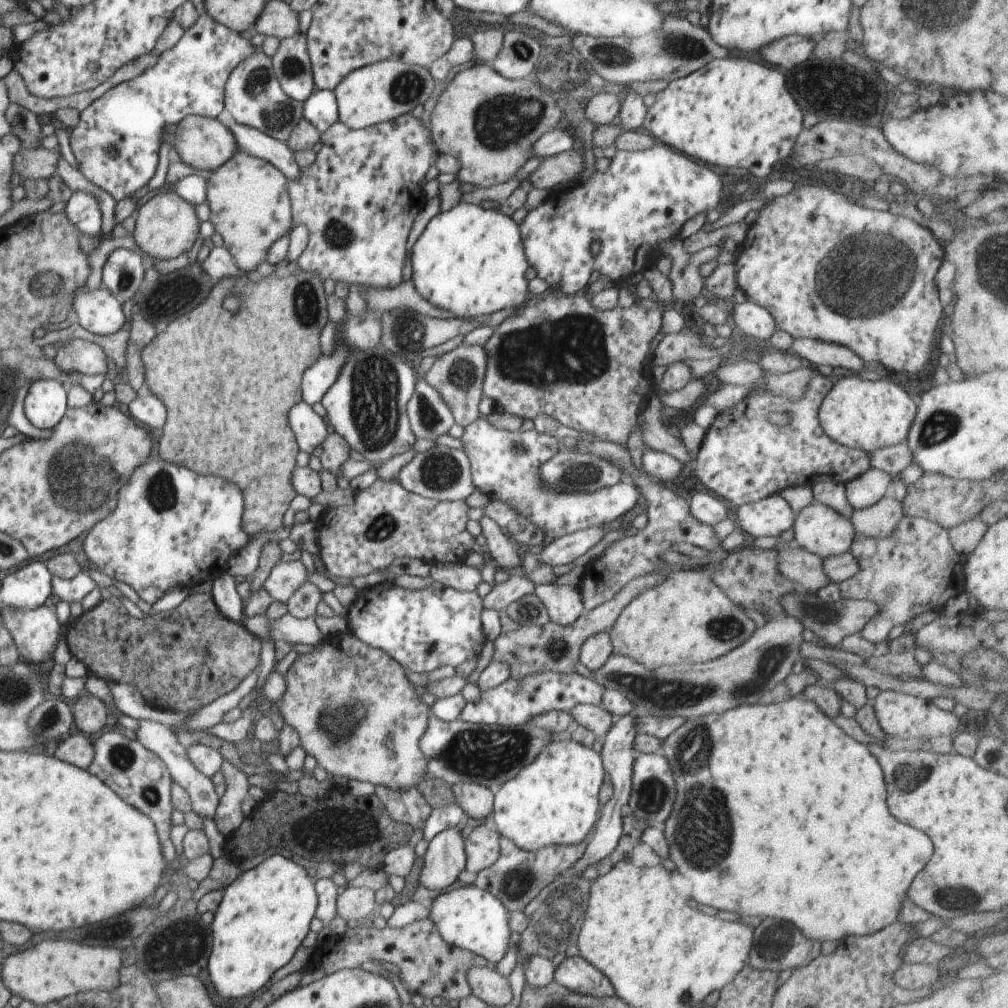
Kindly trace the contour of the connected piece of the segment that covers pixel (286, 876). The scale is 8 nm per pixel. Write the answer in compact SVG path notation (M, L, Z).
M280 854L268 856L256 867L239 875L223 890L223 899L214 912L212 922L212 953L208 960L208 972L216 991L224 998L234 1000L260 990L276 970L292 960L302 940L308 936L317 906L315 880L304 867Z

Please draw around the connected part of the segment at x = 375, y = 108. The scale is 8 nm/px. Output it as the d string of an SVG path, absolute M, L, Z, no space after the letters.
M392 59L353 70L333 90L337 100L337 120L351 129L367 129L411 113L432 96L437 84L428 68Z

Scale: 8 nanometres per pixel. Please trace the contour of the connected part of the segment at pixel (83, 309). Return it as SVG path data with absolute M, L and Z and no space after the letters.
M86 286L77 288L73 297L74 319L84 330L94 334L117 333L126 322L118 299L104 287L91 293L85 289Z

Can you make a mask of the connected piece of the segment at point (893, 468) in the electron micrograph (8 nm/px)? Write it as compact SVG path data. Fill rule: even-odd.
M907 441L892 445L870 453L871 466L879 468L893 477L901 474L905 468L913 463L913 452Z

